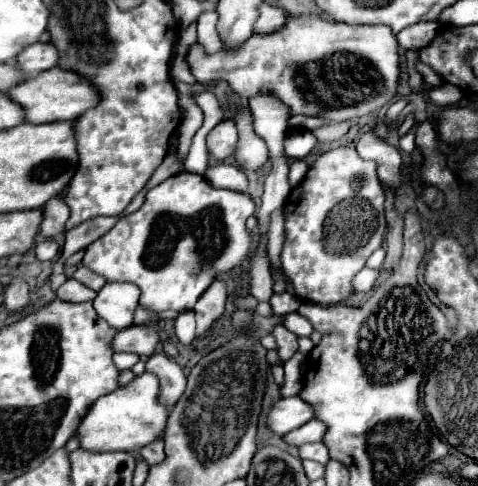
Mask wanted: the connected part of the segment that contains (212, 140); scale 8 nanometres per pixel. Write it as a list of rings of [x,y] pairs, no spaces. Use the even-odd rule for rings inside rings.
[[[224,119],[220,121],[206,137],[206,143],[208,143],[208,151],[214,159],[218,161],[224,161],[226,157],[232,155],[234,151],[234,145],[236,145],[236,139],[238,139],[238,131],[236,131],[236,125],[232,119]]]

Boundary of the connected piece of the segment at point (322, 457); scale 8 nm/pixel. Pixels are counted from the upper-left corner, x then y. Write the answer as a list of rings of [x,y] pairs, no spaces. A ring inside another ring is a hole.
[[[308,443],[300,447],[300,459],[312,459],[324,465],[330,457],[328,457],[328,449],[324,443]]]

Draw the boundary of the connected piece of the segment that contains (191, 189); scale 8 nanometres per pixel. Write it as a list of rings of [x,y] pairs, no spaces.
[[[180,171],[162,181],[158,187],[150,189],[144,205],[136,213],[120,217],[106,235],[90,243],[82,263],[108,281],[128,281],[138,285],[142,291],[140,305],[148,309],[158,313],[166,309],[190,311],[218,275],[248,261],[254,253],[256,245],[246,229],[246,219],[252,213],[254,201],[248,193],[216,189],[202,175]]]

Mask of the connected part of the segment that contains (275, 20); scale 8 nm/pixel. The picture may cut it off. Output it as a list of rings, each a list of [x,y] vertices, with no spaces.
[[[260,3],[258,7],[258,19],[254,23],[254,35],[270,35],[270,33],[276,33],[280,29],[286,27],[286,15],[280,7],[274,7],[274,5],[268,5],[268,3]]]

